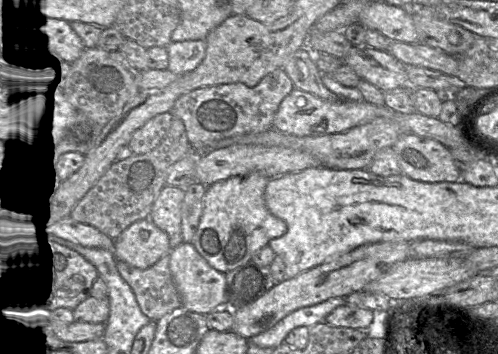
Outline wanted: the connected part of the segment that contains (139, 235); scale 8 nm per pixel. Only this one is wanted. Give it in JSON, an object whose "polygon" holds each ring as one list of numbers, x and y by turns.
{"polygon":[[149,218,134,222,113,241,116,260,139,269,151,267,171,251,168,234]]}

